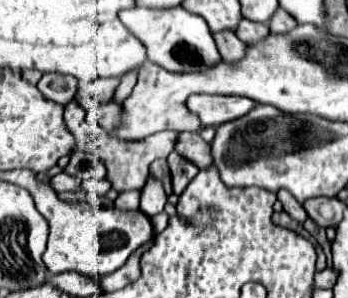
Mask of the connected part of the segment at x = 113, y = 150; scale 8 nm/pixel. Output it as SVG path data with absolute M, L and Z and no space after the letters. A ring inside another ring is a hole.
M77 102L65 104L63 122L67 130L71 130L71 134L75 136L75 150L95 154L105 162L109 182L117 192L143 188L149 178L149 164L157 158L167 158L173 152L175 138L177 138L177 134L163 132L163 134L153 134L151 138L145 138L145 142L119 142L119 138L111 138L111 134L105 132L103 128L93 128L93 138L91 138L91 134L87 132L87 124L85 124L85 110Z

